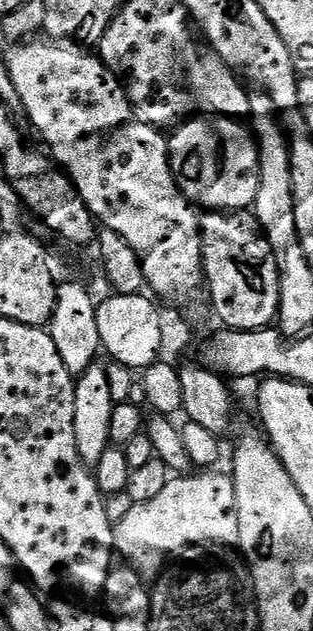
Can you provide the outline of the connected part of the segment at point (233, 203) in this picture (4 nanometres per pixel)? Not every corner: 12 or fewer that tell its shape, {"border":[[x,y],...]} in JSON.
{"border":[[203,117],[167,144],[183,196],[250,208],[259,148],[242,122]]}

